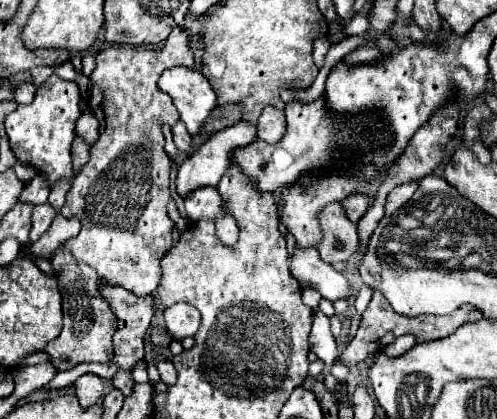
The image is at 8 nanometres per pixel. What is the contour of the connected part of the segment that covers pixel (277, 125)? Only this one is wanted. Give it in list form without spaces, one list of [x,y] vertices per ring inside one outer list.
[[[264,107],[256,129],[258,129],[258,139],[262,139],[266,143],[278,143],[286,131],[284,111],[280,111],[276,107]]]

